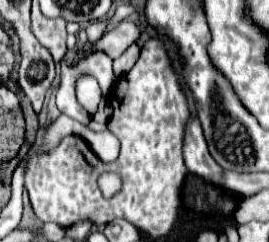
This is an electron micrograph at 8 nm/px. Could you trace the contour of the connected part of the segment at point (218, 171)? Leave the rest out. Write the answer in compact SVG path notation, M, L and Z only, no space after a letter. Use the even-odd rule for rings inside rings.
M191 117L189 123L187 123L183 157L185 157L185 165L187 165L189 173L221 185L223 169L209 155L209 149L207 149L205 137L203 137L203 129L201 129L201 125L199 125L199 121L195 117Z

